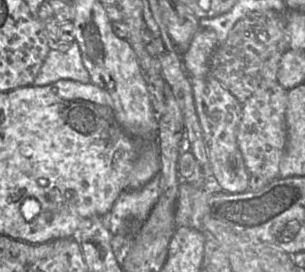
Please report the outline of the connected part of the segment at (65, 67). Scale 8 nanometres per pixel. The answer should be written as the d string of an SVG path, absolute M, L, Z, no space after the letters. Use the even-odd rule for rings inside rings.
M71 43L65 51L51 49L33 82L34 86L46 86L59 80L72 80L80 83L91 83L90 75L85 68L79 45Z

